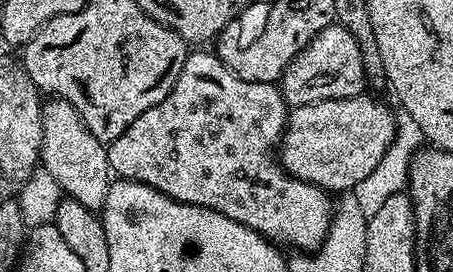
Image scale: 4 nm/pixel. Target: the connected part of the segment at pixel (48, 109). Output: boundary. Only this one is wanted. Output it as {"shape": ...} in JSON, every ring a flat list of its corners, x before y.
{"shape":[[47,99,42,106,42,120,41,167,52,174,58,187,69,199,95,210,101,209,112,183,107,145,99,142,96,134,84,126,80,114,67,100]]}

